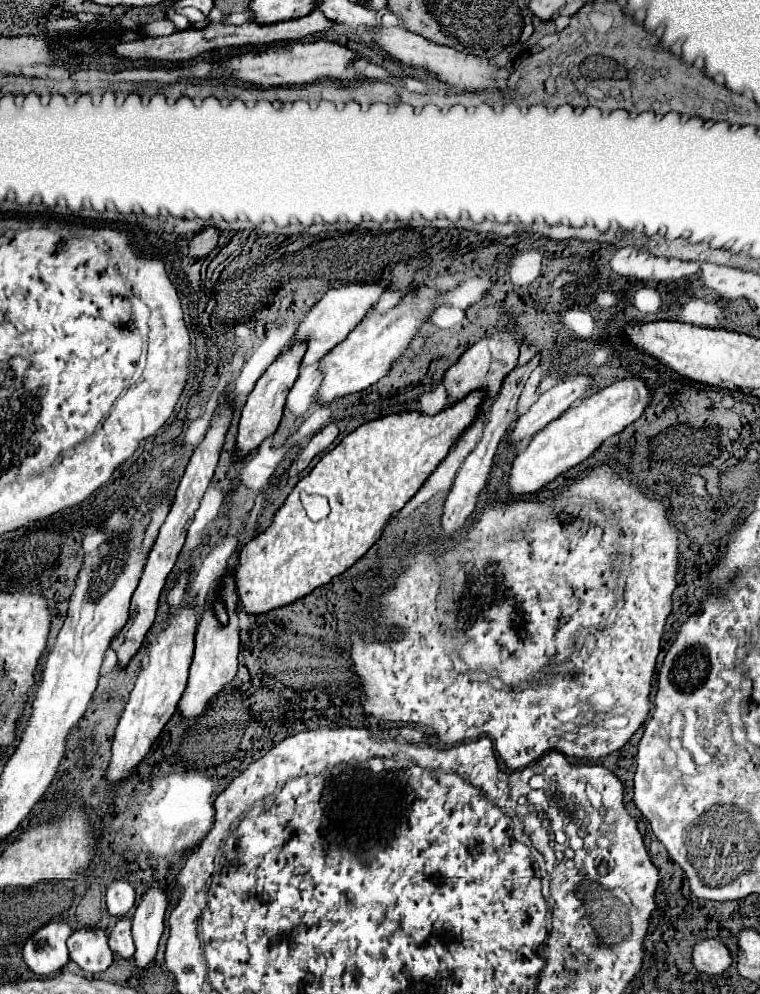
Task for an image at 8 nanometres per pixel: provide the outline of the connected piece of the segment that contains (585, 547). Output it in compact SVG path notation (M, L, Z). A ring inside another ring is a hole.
M604 464L604 465L601 465L601 466L598 466L598 467L595 467L595 468L593 468L593 469L591 469L591 470L590 470L590 471L589 471L589 473L587 473L587 474L583 474L583 475L582 475L582 477L580 477L580 476L579 476L579 477L577 477L577 478L575 478L575 479L574 479L574 481L573 481L573 482L574 482L574 483L572 483L572 484L570 484L570 485L569 485L569 486L567 486L567 487L566 487L566 488L564 488L564 492L562 492L562 494L558 494L558 496L556 496L556 498L550 498L550 500L544 500L544 502L528 502L528 500L523 500L523 499L519 499L519 500L513 500L513 501L514 501L514 502L510 502L510 501L507 501L507 502L502 502L502 501L494 501L494 502L492 502L492 503L490 503L490 504L488 504L488 505L487 505L487 506L486 506L486 507L485 507L485 509L484 509L484 510L483 510L483 512L482 512L482 514L481 514L481 515L480 515L480 516L479 516L479 517L478 517L478 518L476 518L476 519L474 519L474 520L473 520L473 519L471 519L471 520L470 520L470 518L469 518L469 519L468 519L468 522L466 522L466 526L464 526L464 528L463 528L463 529L470 529L470 530L462 530L462 531L461 531L461 532L463 532L463 533L457 533L457 537L462 537L462 538L464 538L464 532L465 532L465 538L464 538L464 540L462 540L462 541L461 541L461 540L460 540L460 542L456 542L456 543L455 543L455 544L454 544L454 545L455 545L455 546L456 546L456 548L454 548L454 550L455 550L455 549L456 549L456 552L455 552L455 553L454 553L454 557L453 557L453 553L452 553L452 554L451 554L451 551L449 551L449 550L448 550L448 551L446 551L446 552L444 552L444 556L432 556L432 554L428 554L428 552L426 552L426 550L420 550L420 552L418 552L418 554L416 554L416 556L414 556L414 558L412 558L412 560L410 560L410 564L408 564L408 568L406 568L406 574L404 574L404 576L400 576L400 578L398 578L398 582L396 582L396 586L394 586L394 588L390 588L390 590L388 590L388 592L386 592L386 594L382 594L382 596L380 596L380 604L382 604L382 610L376 610L376 612L374 612L374 616L376 616L376 618L378 618L378 622L384 622L384 624L386 624L386 626L388 626L388 628L390 628L390 630L388 630L388 632L390 632L390 634L394 634L394 636L392 636L392 638L390 638L390 642L388 642L388 640L384 640L384 642L382 642L382 640L364 640L364 638L360 638L360 636L358 636L358 634L356 634L356 632L354 632L354 630L352 630L352 660L354 660L354 666L356 666L356 672L358 672L358 676L360 676L360 680L362 680L362 686L364 686L364 696L366 696L366 698L362 698L362 704L364 704L364 710L366 710L366 712L368 712L368 714L372 714L372 716L376 716L376 718L380 718L380 720L392 720L392 722L398 722L398 720L402 720L402 722L418 722L418 724L426 724L426 726L430 726L430 728L432 728L432 730L434 730L434 734L438 734L438 738L440 738L440 740L442 740L442 742L444 742L444 744L456 744L456 742L464 742L464 740L474 740L474 738L478 738L478 736L490 736L490 738L492 738L492 740L494 740L494 744L496 744L496 752L498 752L498 754L500 754L500 758L502 758L502 760L504 760L504 762L506 762L506 766L508 766L508 768L512 768L512 770L516 770L516 768L524 768L524 766L528 766L528 764L530 764L530 762L534 762L534 760L538 760L538 758L540 758L540 756L542 756L542 754L546 754L546 752L550 752L550 750L560 750L560 752L562 752L562 754L566 754L566 756L576 756L576 758L590 758L590 760L596 760L596 758L602 758L602 756L608 756L608 754L610 754L610 752L614 752L614 750L620 750L620 748L622 748L622 744L624 744L624 742L626 742L626 740L628 740L628 738L630 738L630 736L632 736L632 734L634 734L634 732L636 732L636 728L638 728L638 726L640 726L640 724L642 724L642 722L644 722L644 718L646 718L646 714L648 714L648 710L650 710L650 708L652 708L652 704L650 704L650 700L648 700L648 692L650 692L650 688L652 688L652 674L654 674L654 664L656 664L656 656L658 656L658 652L660 652L660 638L662 638L662 630L664 630L664 622L666 622L666 618L668 618L668 614L670 614L670 606L672 606L672 592L674 592L674 588L676 588L676 580L674 580L674 576L676 576L676 568L678 568L678 534L676 534L676 530L674 530L674 528L672 528L672 526L670 526L670 524L668 524L668 522L666 522L666 510L664 510L664 506L662 506L662 504L660 504L660 502L654 502L654 500L648 500L648 497L647 497L647 496L646 496L646 495L645 495L645 494L643 494L643 493L642 493L642 492L641 492L641 491L640 491L640 489L642 489L642 488L640 488L640 486L638 486L638 484L634 484L634 483L632 483L632 482L630 482L630 481L629 481L629 480L628 480L628 479L627 479L627 478L624 478L624 477L622 477L622 476L621 476L621 475L620 475L620 474L618 474L618 473L616 473L616 472L615 472L615 471L614 471L614 470L613 470L613 468L612 468L612 466L610 466L610 465L609 465L609 464ZM607 465L608 465L608 468L610 468L610 470L612 470L612 472L614 472L614 474L616 474L616 476L614 476L614 478L616 478L616 482L614 482L614 484L618 484L618 494L616 494L616 488L614 488L614 484L612 484L612 482L610 482L610 478L608 478L608 484L606 484L606 496L600 496L600 500L588 500L588 498L578 498L578 494L574 494L574 490L568 490L568 488L570 488L570 486L574 486L574 484L578 484L578 482L588 482L588 478L590 478L590 482L596 482L596 484L598 484L598 486L602 486L602 482L600 482L600 480L602 480L602 466L607 466Z

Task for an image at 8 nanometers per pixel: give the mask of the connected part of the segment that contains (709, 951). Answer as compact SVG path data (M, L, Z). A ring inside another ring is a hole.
M704 940L692 948L692 964L698 972L722 974L730 962L730 952L718 940Z

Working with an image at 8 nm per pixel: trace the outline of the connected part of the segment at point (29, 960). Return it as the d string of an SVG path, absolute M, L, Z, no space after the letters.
M50 922L44 928L40 928L34 936L30 936L24 944L24 962L28 964L28 968L34 974L42 974L42 976L50 976L62 970L70 962L68 946L66 946L66 940L70 938L70 934L72 934L72 928L66 922Z

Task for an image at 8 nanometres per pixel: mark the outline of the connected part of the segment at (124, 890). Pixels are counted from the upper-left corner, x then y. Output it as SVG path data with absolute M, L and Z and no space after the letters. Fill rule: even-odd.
M112 882L106 890L106 906L108 914L122 918L126 916L136 904L136 894L134 888L128 882Z

